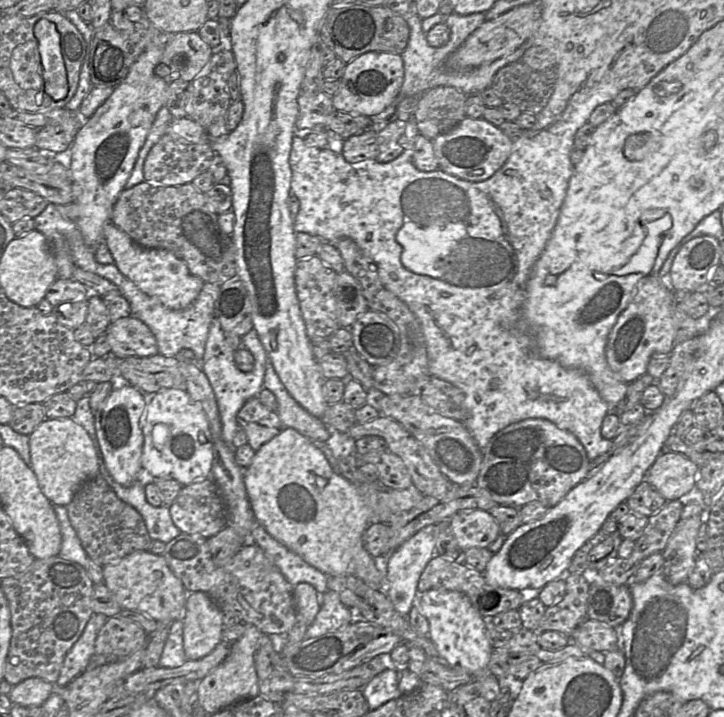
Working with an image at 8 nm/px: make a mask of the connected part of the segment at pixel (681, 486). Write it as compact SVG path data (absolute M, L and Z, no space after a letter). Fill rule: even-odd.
M661 453L646 474L648 481L667 501L695 493L700 467L681 453Z

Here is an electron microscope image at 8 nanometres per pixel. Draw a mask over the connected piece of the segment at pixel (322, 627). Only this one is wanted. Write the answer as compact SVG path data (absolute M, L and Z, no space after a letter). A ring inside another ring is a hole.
M327 591L320 596L321 608L313 623L308 626L305 639L335 632L352 622L368 622L357 608L344 605L337 593Z

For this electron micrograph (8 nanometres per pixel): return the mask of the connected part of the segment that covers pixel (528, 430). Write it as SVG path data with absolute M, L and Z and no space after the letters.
M531 418L508 425L494 435L494 437L489 441L489 443L483 450L481 469L475 485L481 489L486 490L491 495L493 500L496 501L499 505L508 505L520 508L530 502L538 501L547 506L554 507L568 494L571 489L573 489L577 484L588 477L589 464L590 459L587 456L585 448L575 435L549 420Z

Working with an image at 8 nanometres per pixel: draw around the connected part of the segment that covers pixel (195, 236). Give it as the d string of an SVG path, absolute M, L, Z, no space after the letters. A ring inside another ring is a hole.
M144 181L125 188L113 206L111 221L141 247L174 253L204 282L223 285L237 278L236 247L232 236L221 229L208 198L192 183L173 187Z

